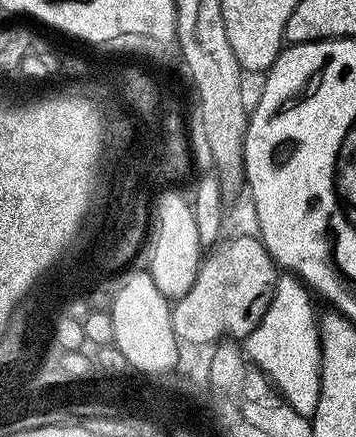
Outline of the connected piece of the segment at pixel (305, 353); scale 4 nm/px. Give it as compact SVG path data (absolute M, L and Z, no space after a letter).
M281 275L261 322L243 341L243 352L270 381L295 411L312 418L321 390L321 335L319 313L313 310L314 298L301 278Z

